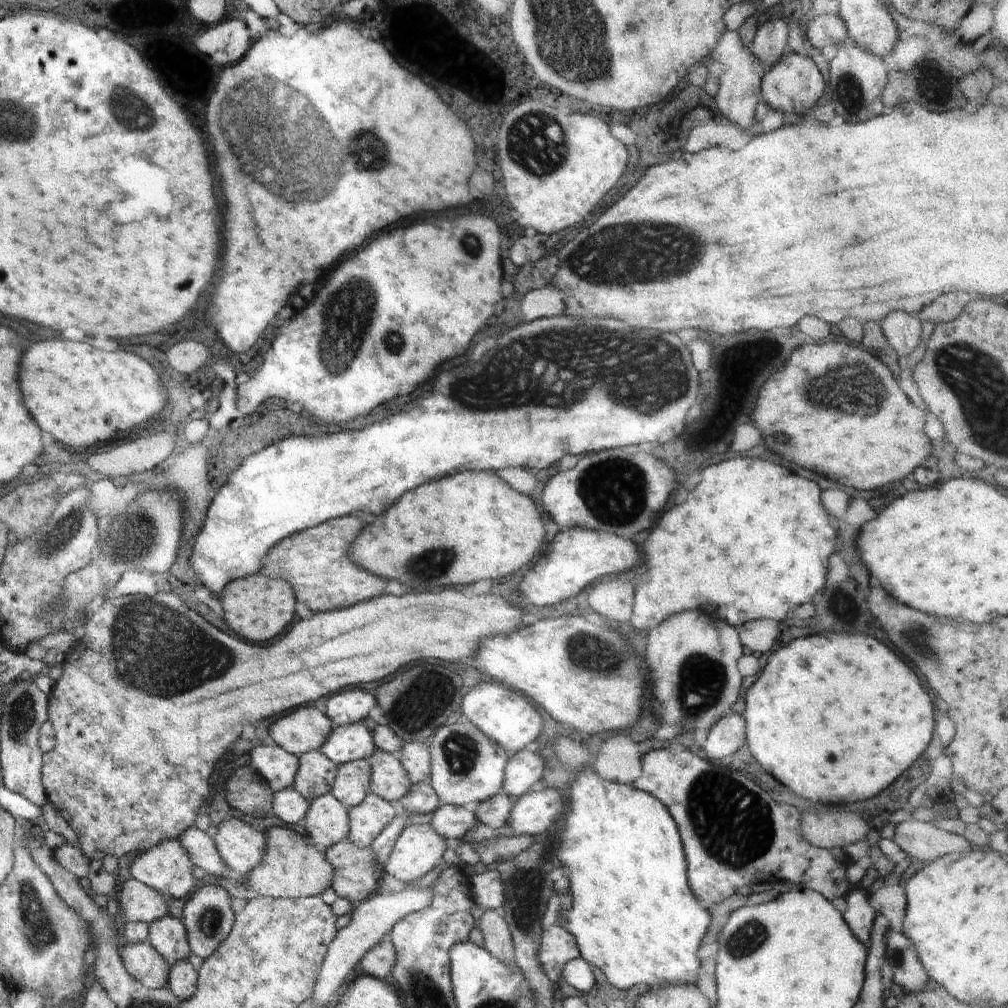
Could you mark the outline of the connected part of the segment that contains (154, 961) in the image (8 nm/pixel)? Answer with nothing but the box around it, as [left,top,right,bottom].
[118,942,171,989]

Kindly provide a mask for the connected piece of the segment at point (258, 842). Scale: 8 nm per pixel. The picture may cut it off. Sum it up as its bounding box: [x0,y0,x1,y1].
[213,817,266,876]

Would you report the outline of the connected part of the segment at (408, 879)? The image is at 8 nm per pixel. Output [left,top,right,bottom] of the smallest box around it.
[384,823,449,884]

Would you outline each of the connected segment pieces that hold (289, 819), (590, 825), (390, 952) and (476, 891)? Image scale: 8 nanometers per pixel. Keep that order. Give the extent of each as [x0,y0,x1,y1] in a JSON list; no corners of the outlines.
[[272,786,309,824],[550,764,710,990],[358,935,396,979],[470,869,504,910]]

